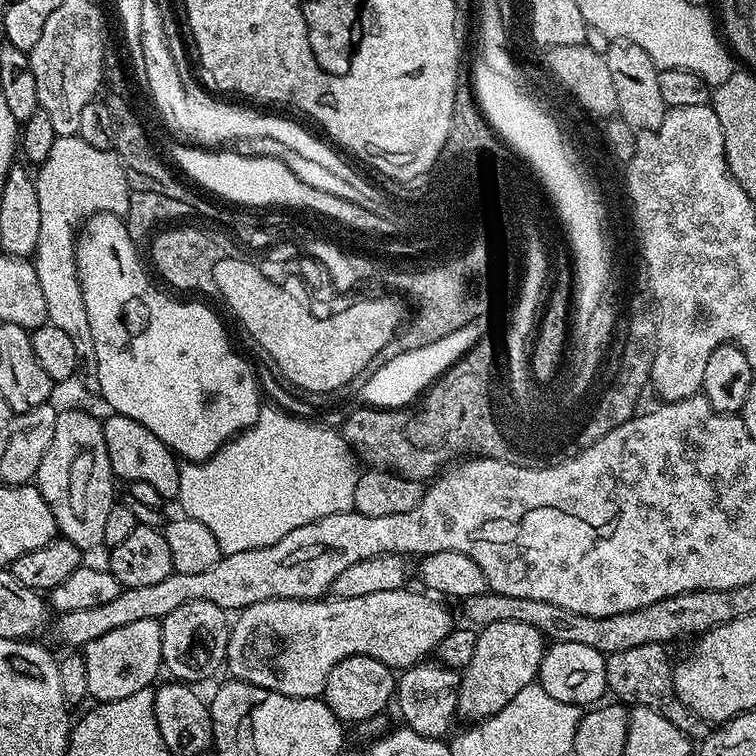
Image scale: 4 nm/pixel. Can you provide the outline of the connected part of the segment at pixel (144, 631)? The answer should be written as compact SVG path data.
M142 618L138 622L126 622L102 638L84 645L82 655L86 662L86 686L88 695L96 702L111 702L130 698L138 690L152 688L155 678L162 672L162 630L160 620Z

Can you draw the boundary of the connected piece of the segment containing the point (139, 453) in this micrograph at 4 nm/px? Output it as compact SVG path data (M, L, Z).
M108 414L108 417L103 417L102 423L106 438L106 454L110 458L113 477L120 482L150 482L150 486L158 490L161 501L175 501L180 464L174 453L157 436L150 434L150 430L142 426L142 422L134 422L134 418Z

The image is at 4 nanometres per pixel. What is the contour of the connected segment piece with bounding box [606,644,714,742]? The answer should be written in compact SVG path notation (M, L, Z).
M647 644L646 646L630 646L630 650L618 650L617 652L607 653L606 656L606 682L608 692L617 701L623 702L628 706L637 708L649 708L658 714L662 714L678 730L682 730L688 739L693 742L703 742L714 732L713 726L708 724L705 717L693 712L688 705L680 701L680 693L676 690L674 679L674 668L668 661L669 649L663 644Z

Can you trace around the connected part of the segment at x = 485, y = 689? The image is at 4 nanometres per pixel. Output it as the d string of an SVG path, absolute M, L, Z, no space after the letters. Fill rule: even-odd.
M494 622L476 632L474 658L462 669L460 687L456 690L456 710L464 722L479 722L496 716L523 688L540 675L546 637L526 622Z

